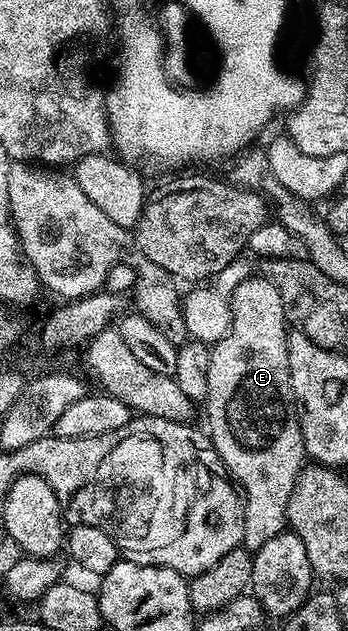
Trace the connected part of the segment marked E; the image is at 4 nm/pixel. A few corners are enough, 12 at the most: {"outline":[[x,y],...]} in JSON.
{"outline":[[251,274],[210,348],[208,435],[243,541],[287,531],[308,457],[280,290]]}

